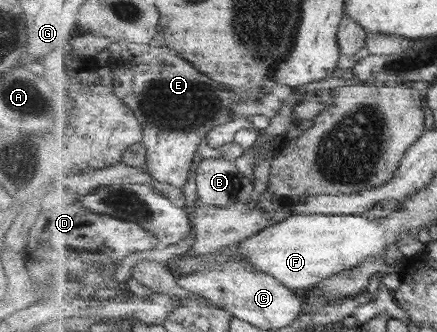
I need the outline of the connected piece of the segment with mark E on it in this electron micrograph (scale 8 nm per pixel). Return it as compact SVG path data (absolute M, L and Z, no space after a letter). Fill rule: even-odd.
M125 40L111 41L102 60L113 72L117 96L137 112L137 118L144 125L143 144L148 148L146 168L154 180L178 187L185 186L189 180L191 162L207 133L237 117L231 104L259 99L244 98L226 84L215 82L163 42L149 46Z

